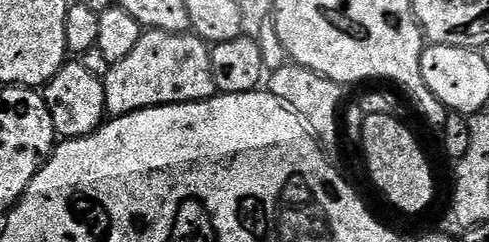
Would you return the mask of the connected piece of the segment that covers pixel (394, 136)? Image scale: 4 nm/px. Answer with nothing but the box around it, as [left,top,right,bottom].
[361,115,433,214]

